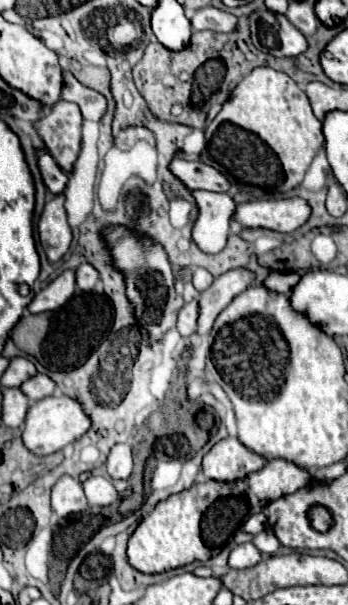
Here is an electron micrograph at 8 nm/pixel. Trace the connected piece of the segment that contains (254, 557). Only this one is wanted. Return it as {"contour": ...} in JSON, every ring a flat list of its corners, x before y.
{"contour":[[251,542,235,546,231,550,231,554,229,554,229,568,235,568,235,570,251,568,251,566,255,566,259,562,261,562,261,552]]}

